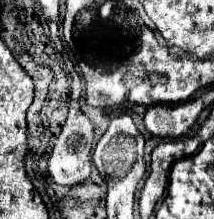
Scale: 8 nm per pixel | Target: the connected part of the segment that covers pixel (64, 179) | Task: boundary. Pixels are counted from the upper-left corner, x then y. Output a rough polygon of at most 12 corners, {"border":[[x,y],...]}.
{"border":[[79,103],[49,153],[49,177],[61,187],[91,173],[93,123]]}

